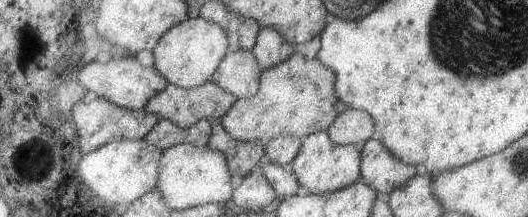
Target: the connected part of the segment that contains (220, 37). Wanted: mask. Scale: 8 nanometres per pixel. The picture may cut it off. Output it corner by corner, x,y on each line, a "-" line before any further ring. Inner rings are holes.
203,17
191,18
170,29
155,51
155,65
171,84
196,88
213,81
225,58
230,54
229,32
221,25

